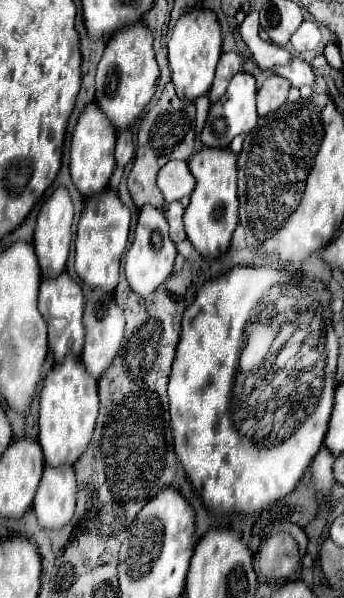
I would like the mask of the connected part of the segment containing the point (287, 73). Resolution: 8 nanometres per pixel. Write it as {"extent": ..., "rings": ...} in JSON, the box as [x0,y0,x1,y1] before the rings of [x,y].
{"extent":[274,57,314,87],"rings":[[[292,57],[290,63],[282,67],[274,67],[274,73],[280,77],[286,77],[292,87],[302,87],[302,85],[314,85],[314,71],[312,67],[302,61],[300,57]]]}

